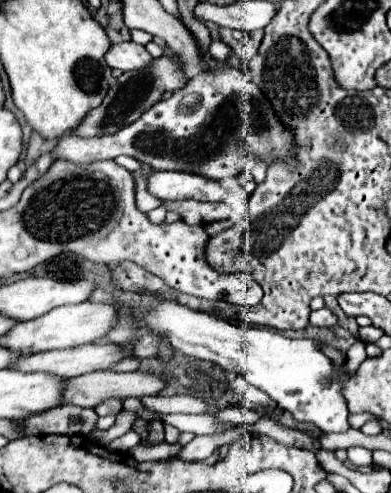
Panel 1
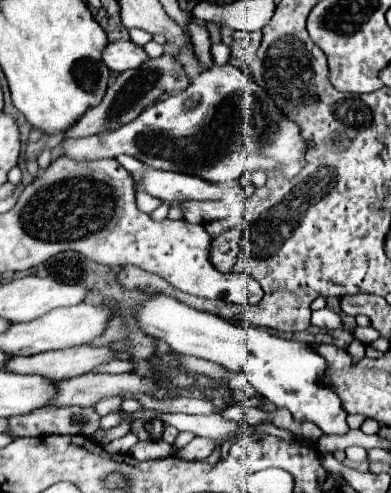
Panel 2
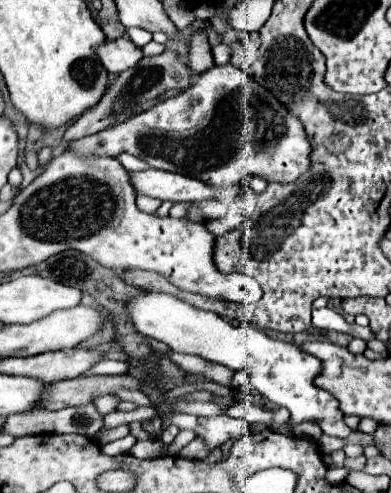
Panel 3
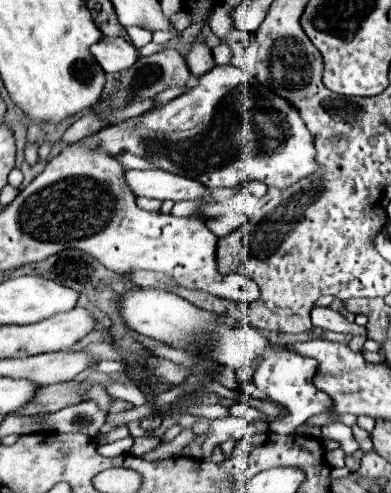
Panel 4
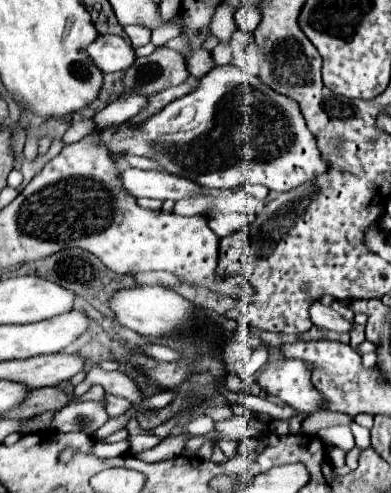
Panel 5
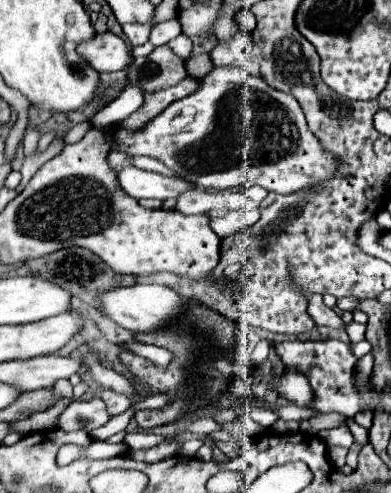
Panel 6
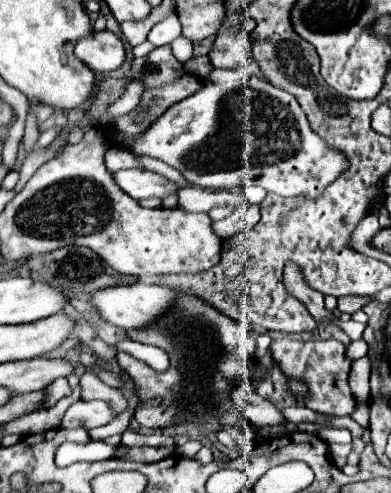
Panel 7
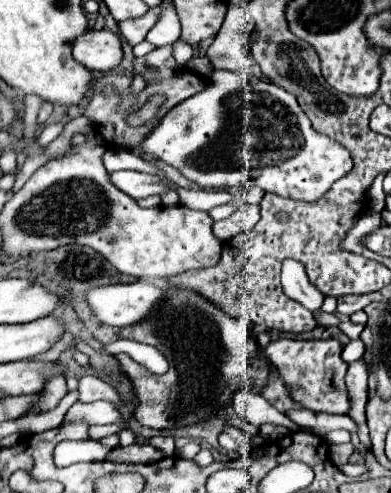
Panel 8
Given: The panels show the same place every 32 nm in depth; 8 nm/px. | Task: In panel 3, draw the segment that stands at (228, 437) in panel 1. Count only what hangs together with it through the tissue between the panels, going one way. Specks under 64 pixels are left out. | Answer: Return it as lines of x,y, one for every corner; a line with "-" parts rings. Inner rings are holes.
194,438
194,440
180,452
180,456
184,456
184,458
206,458
204,440
202,440
202,438

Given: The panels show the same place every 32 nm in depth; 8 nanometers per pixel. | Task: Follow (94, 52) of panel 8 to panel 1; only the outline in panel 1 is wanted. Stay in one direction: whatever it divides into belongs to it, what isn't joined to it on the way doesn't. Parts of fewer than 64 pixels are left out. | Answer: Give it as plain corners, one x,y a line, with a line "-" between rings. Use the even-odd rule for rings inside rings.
132,40
112,44
104,58
112,70
122,70
122,72
144,68
152,62
152,56
146,52
146,48
140,44
134,44

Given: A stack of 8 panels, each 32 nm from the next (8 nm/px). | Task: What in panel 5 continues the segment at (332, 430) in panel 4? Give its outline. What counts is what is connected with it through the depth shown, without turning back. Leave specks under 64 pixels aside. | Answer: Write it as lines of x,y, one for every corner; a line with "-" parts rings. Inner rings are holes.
334,426
334,428
326,428
320,432
320,438
324,440
324,444
332,444
338,446
342,450
352,450
354,448
354,436
350,432
348,426

